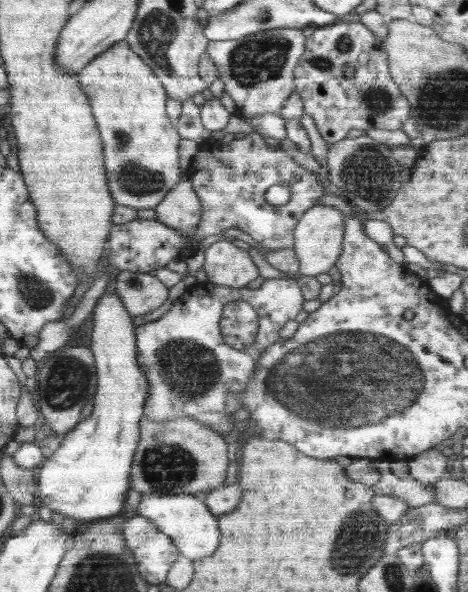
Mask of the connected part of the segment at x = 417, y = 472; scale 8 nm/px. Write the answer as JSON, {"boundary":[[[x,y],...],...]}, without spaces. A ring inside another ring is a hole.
{"boundary":[[[438,447],[407,459],[410,476],[426,485],[436,482],[444,473],[450,471],[450,461]]]}

